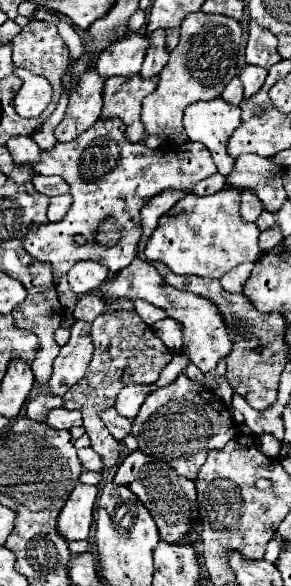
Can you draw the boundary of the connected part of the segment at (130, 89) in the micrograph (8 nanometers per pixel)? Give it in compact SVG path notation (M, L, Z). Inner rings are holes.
M138 73L132 77L108 77L104 87L104 107L102 119L118 117L126 125L128 141L136 143L146 137L144 123L140 119L142 99L156 89L158 77L142 79Z

